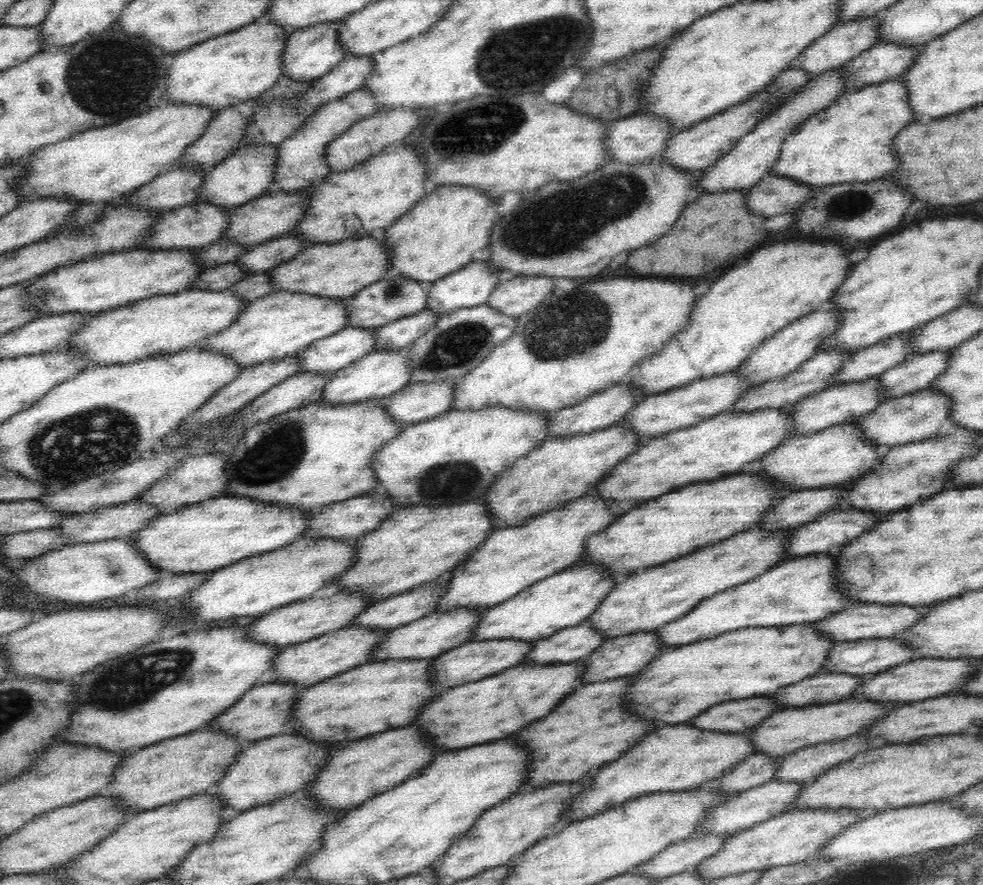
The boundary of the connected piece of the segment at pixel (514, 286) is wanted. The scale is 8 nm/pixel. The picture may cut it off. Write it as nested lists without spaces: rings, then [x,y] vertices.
[[[510,276],[500,282],[486,305],[516,317],[540,306],[552,294],[554,278],[548,276]]]

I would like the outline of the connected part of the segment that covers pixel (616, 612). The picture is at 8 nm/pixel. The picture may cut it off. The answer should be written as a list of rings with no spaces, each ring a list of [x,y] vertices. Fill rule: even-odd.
[[[756,527],[678,560],[636,572],[617,583],[616,588],[596,608],[596,612],[582,623],[599,630],[604,640],[656,631],[664,624],[692,612],[702,600],[738,584],[750,582],[783,561],[791,560],[790,556],[786,556],[786,544],[792,530],[794,527],[776,530]]]

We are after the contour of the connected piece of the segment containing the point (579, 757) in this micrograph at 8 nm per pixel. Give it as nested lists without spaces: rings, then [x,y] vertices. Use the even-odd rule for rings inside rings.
[[[622,680],[582,684],[548,716],[512,735],[528,747],[532,764],[528,766],[526,783],[536,790],[549,784],[582,780],[602,766],[618,760],[624,752],[644,740],[644,736],[654,730],[654,722],[630,714],[628,706],[624,706],[626,702],[618,702],[626,688],[628,686]]]

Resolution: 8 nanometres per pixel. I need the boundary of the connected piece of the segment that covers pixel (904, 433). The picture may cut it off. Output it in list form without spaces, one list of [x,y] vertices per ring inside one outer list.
[[[925,389],[911,395],[891,398],[874,408],[870,415],[856,420],[866,439],[884,447],[902,446],[908,443],[925,441],[938,434],[940,427],[951,423],[952,399],[940,391]]]

